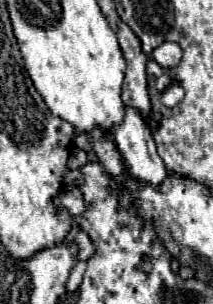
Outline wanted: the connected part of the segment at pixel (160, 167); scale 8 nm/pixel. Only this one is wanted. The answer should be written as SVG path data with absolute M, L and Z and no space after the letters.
M125 106L123 122L113 126L113 138L133 176L153 186L165 180L167 168L155 150L151 128L137 108Z

